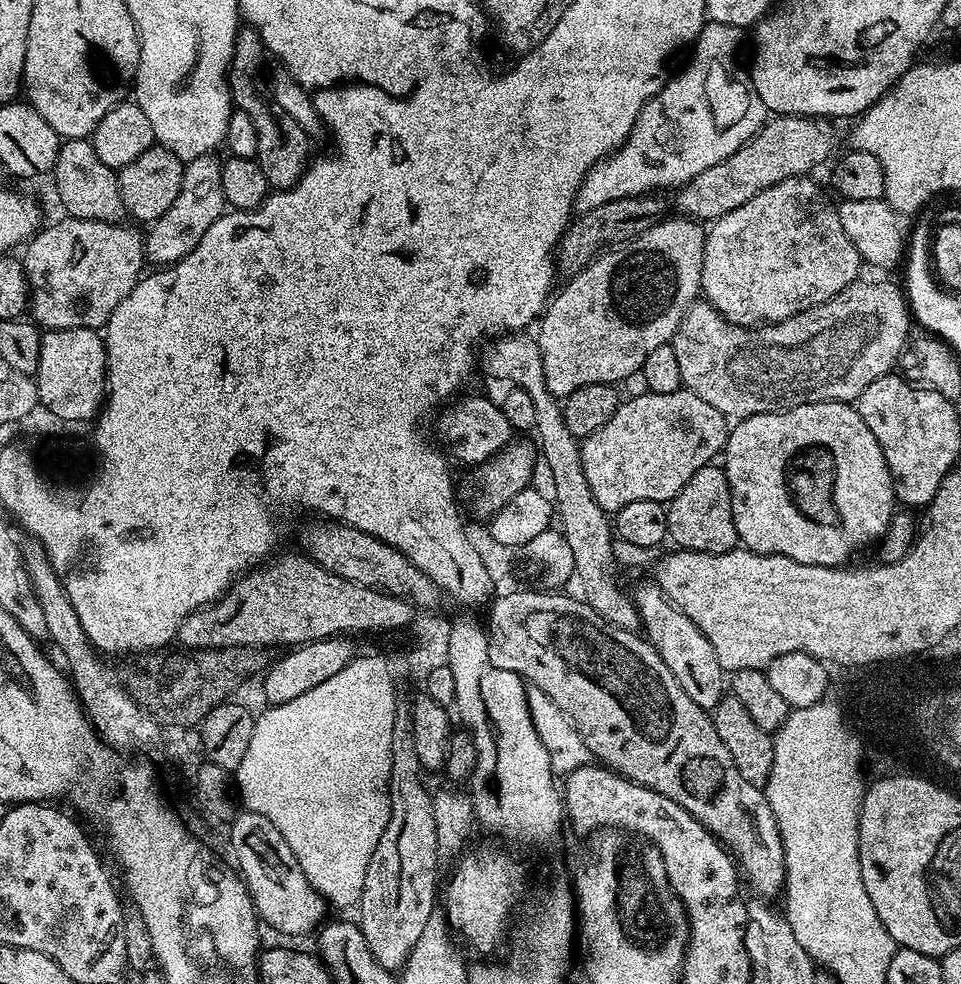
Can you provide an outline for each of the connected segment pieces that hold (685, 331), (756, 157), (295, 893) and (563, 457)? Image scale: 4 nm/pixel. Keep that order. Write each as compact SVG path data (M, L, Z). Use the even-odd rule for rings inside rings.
M857 279L834 298L822 302L808 312L799 312L777 324L762 324L751 330L724 319L711 304L697 302L686 310L671 345L678 357L682 382L688 391L698 394L702 402L710 402L729 421L745 420L754 414L785 412L810 402L855 402L878 378L889 375L910 343L908 331L914 319L905 299L905 289L888 280Z
M773 115L756 135L730 154L728 160L689 175L675 193L677 206L684 211L681 213L685 217L697 222L711 222L730 214L730 210L738 210L742 202L750 202L754 194L786 178L808 176L811 168L828 159L831 161L841 151L840 136L832 124L835 123L828 118Z
M244 810L231 821L230 828L232 852L236 855L235 867L252 896L252 905L256 908L257 917L263 923L265 920L274 931L281 932L284 936L315 933L325 923L326 901L313 889L306 874L302 874L302 866L298 866L294 850L286 846L286 838L278 834L274 822L270 822L270 818L262 818L262 814Z
M508 334L495 342L483 345L478 356L478 364L488 376L496 380L509 380L509 385L526 390L534 402L536 411L535 435L540 435L539 455L543 463L548 463L548 472L552 475L552 488L556 491L555 503L558 505L558 524L562 529L566 542L570 544L574 556L575 579L580 579L580 588L584 603L594 610L606 622L616 624L627 632L636 632L641 627L640 615L633 599L624 594L616 585L612 574L614 557L614 528L610 523L609 513L594 502L594 494L590 494L590 482L586 482L584 463L580 458L580 445L577 437L566 430L564 410L561 401L550 394L546 386L546 374L542 374L542 354L540 345L528 334ZM544 443L544 445L542 444ZM560 503L560 504L559 504Z

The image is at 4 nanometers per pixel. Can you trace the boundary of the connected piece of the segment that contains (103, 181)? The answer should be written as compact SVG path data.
M91 139L64 140L50 176L56 179L56 196L68 216L110 224L119 224L125 219L117 169L106 166L106 162L98 158Z

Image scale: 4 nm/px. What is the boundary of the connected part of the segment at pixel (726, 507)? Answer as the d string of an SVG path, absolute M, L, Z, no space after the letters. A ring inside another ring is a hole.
M707 464L667 505L668 535L677 549L722 554L737 547L738 537L732 513L732 491L723 467Z

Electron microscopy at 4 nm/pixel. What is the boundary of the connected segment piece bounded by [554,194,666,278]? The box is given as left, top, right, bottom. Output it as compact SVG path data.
M645 194L618 198L614 202L606 202L602 206L594 206L594 210L579 213L564 231L564 237L554 253L554 263L559 275L564 278L576 276L592 260L609 246L619 246L641 236L647 228L652 228L665 219L664 200L660 194Z

